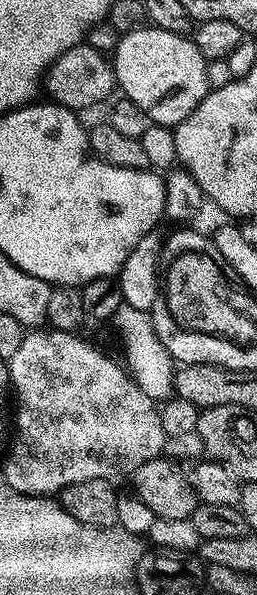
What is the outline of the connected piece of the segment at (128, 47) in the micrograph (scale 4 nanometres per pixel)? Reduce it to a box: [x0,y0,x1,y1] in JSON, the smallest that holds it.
[113,27,209,127]

